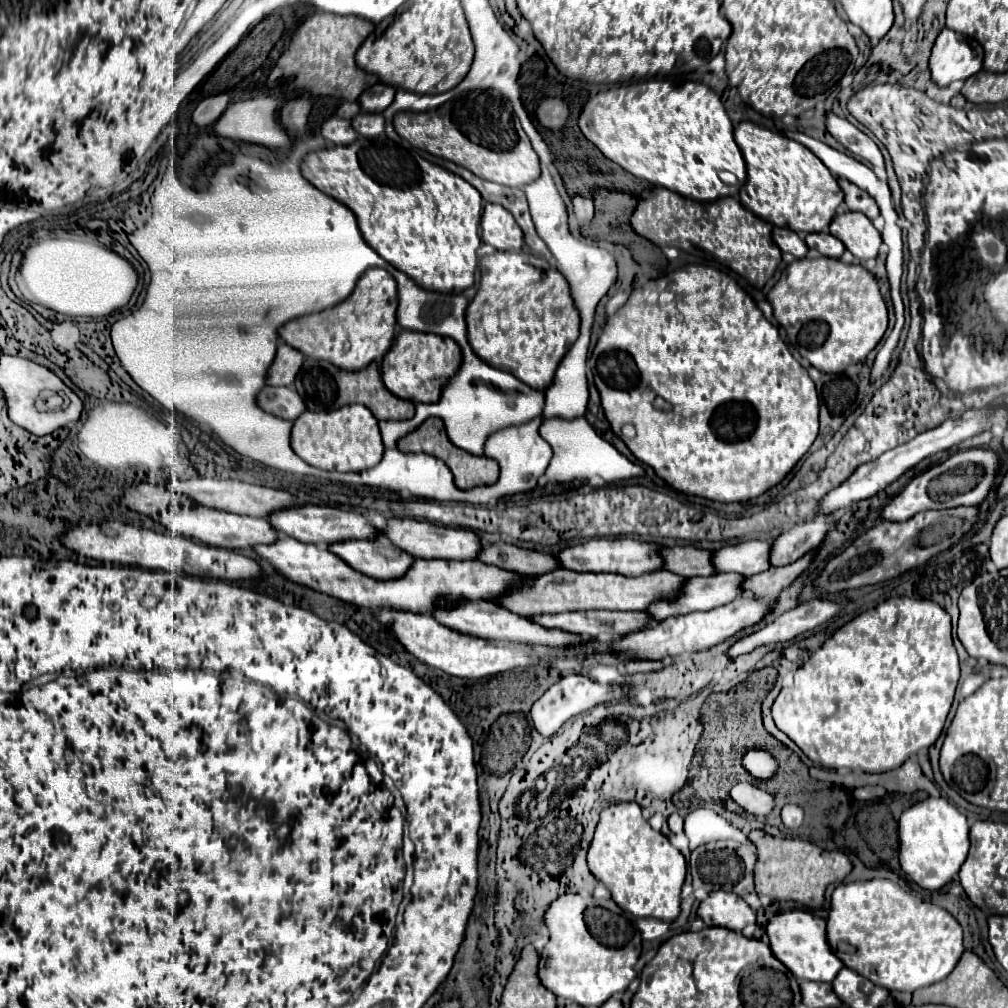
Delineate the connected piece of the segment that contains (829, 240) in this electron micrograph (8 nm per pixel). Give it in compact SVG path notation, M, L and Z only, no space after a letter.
M815 232L815 234L807 234L805 238L807 246L817 250L821 256L829 256L829 258L841 258L841 254L845 252L845 246L841 240L837 240L835 236L831 236L829 232Z

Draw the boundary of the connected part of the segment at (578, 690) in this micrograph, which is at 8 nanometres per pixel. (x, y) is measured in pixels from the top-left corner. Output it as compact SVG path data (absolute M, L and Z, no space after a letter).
M569 674L569 676L561 678L559 682L555 682L555 684L531 706L531 722L533 722L533 726L535 726L537 732L541 732L543 736L551 736L551 734L555 734L569 718L573 718L573 716L577 716L577 714L581 714L581 712L585 712L585 710L601 704L601 702L607 702L607 700L611 700L611 698L613 698L613 694L611 694L611 688L609 688L609 686L607 686L607 690L605 690L605 686L601 686L599 682L593 682L591 678L587 678L587 676L583 676L583 674Z

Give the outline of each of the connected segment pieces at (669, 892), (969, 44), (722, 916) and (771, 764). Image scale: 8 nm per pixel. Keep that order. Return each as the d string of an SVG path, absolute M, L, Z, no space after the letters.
M617 802L601 812L595 838L587 854L589 870L609 890L613 900L637 918L659 918L673 922L681 912L681 886L687 874L685 856L671 842L655 832L641 816L637 802Z
M945 28L935 40L929 60L933 82L949 86L955 80L967 80L983 70L983 54L977 40Z
M715 890L699 906L697 914L707 926L721 926L741 932L747 924L755 924L755 910L737 894Z
M751 750L743 756L743 766L749 770L749 774L757 780L769 780L773 772L777 770L777 762L769 752L763 750Z

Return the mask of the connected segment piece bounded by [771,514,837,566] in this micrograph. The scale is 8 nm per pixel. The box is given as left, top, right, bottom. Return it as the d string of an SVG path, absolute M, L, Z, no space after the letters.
M813 516L803 522L797 522L793 528L785 530L771 546L771 566L791 564L801 558L807 550L817 548L827 532L837 524L837 516Z

